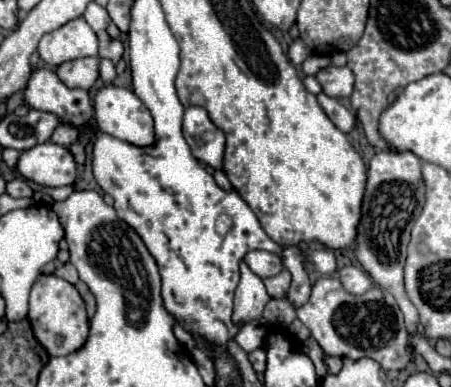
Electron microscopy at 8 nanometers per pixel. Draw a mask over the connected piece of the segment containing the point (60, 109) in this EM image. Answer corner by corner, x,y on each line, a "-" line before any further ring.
39,68
35,72
31,72
29,76
29,82
27,82
27,88
25,88
25,102
35,108
35,110
41,110
41,112
51,112
55,116
59,116
61,124
71,124
77,128
79,136
75,140
75,144
69,148
69,152
75,156
75,162
79,166
85,164
85,146
87,142
91,140
93,136
93,128
89,126
89,120
93,116
93,108
91,108
91,98
89,98
89,92
87,90
71,90
67,88
57,76
53,70
47,70
47,68

